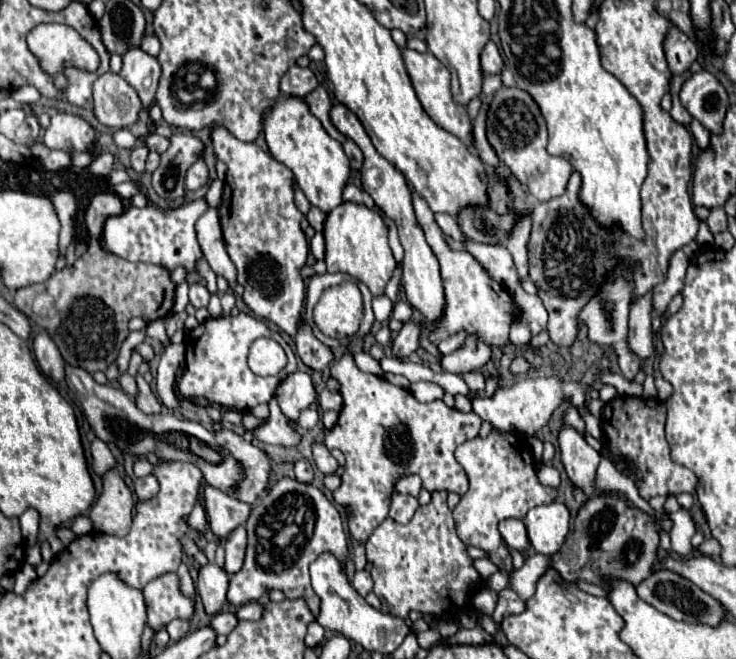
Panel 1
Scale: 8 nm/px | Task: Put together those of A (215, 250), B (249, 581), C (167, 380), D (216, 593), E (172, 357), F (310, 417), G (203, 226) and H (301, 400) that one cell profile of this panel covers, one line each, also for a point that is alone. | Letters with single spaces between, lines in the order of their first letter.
A G
B
C E
D
F
H

